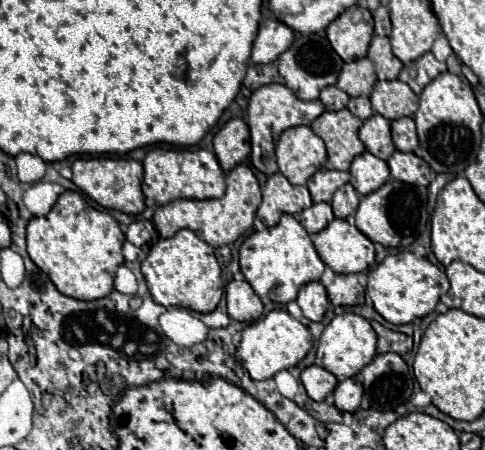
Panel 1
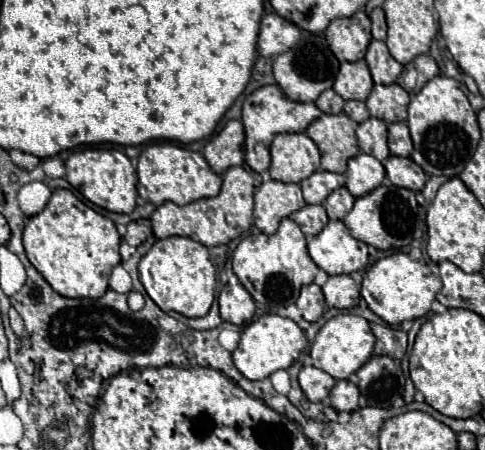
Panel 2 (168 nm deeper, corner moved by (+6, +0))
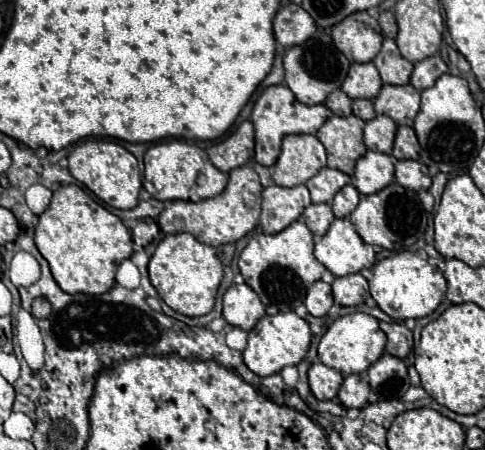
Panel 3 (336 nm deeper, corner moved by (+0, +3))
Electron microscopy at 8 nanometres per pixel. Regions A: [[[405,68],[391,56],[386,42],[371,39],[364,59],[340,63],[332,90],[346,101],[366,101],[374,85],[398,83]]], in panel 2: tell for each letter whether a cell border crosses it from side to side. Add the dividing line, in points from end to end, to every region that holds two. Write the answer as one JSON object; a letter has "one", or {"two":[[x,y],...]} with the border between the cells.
{"A":{"two":[[365,59],[369,72],[374,84]]}}

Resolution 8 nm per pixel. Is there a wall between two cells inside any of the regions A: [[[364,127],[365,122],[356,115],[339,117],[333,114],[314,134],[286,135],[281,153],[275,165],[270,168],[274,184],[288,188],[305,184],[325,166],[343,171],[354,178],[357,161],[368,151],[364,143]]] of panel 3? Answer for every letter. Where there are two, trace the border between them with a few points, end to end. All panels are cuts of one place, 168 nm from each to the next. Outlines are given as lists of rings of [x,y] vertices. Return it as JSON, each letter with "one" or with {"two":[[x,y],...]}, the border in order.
{"A":{"two":[[314,134],[326,152],[326,166]]}}

